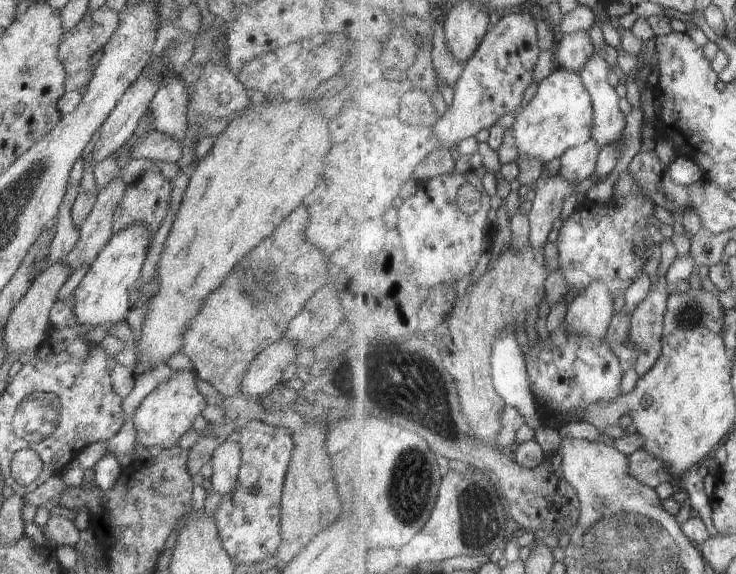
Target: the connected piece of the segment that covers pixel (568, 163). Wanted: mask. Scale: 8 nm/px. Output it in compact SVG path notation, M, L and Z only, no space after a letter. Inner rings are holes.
M593 138L584 146L567 150L561 159L560 171L568 182L577 184L588 180L598 170L598 161L601 157L602 144Z

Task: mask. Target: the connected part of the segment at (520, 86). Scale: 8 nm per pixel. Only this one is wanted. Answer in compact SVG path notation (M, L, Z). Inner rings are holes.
M519 8L504 14L486 35L478 52L467 61L466 70L456 83L450 110L436 122L434 132L438 134L442 147L454 149L466 138L477 137L484 129L492 128L506 114L520 110L525 105L526 90L534 83L534 72L542 53L538 20Z

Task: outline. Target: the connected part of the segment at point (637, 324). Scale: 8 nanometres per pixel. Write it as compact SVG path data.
M668 274L658 276L647 297L638 304L632 315L632 340L640 346L636 368L643 377L653 369L664 350L665 316L671 296Z

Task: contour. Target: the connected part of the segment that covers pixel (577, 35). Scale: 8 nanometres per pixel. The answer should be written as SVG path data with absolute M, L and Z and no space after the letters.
M574 32L559 38L556 58L560 68L579 72L594 56L594 44L588 32Z

